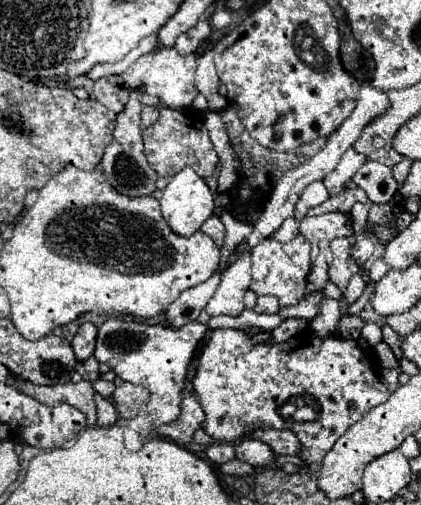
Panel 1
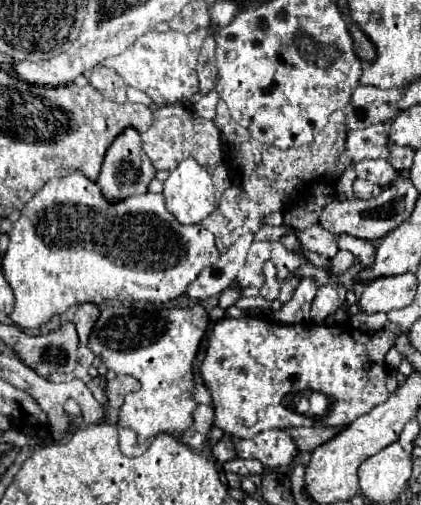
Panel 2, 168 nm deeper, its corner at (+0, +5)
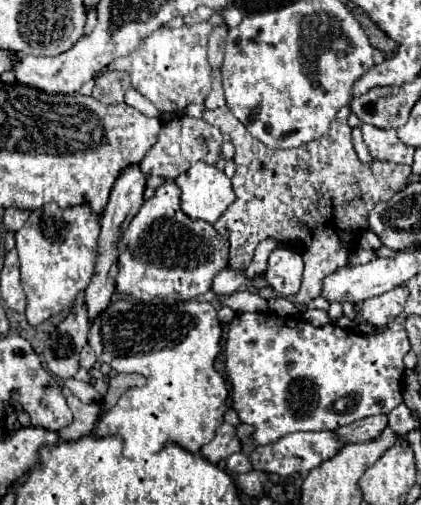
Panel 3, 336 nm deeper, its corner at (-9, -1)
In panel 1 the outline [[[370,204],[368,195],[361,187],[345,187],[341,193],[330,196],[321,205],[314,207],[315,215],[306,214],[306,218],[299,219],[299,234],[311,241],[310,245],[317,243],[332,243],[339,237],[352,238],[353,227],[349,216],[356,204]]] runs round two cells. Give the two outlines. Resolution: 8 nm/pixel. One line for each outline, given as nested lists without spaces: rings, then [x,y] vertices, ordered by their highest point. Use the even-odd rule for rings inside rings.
[[[353,186],[352,188],[348,188],[348,187],[345,187],[345,189],[341,192],[341,193],[337,193],[337,194],[335,194],[335,196],[330,196],[327,200],[325,200],[321,205],[318,205],[316,208],[314,207],[313,209],[315,209],[315,211],[317,211],[317,213],[315,213],[315,215],[309,215],[309,211],[308,211],[308,213],[306,214],[306,217],[307,216],[310,216],[310,217],[314,217],[314,216],[316,216],[316,215],[323,215],[323,213],[329,213],[329,212],[332,212],[332,213],[334,213],[334,212],[340,212],[340,213],[346,213],[346,214],[350,214],[350,211],[352,211],[352,209],[356,206],[356,204],[364,204],[364,205],[368,205],[368,204],[370,204],[370,201],[369,201],[369,198],[368,198],[368,195],[365,193],[365,191],[363,191],[362,189],[361,189],[361,187],[358,187],[358,186]]]
[[[340,212],[299,219],[298,230],[300,235],[311,241],[310,245],[317,245],[317,243],[327,245],[339,237],[351,239],[354,231],[349,214]]]

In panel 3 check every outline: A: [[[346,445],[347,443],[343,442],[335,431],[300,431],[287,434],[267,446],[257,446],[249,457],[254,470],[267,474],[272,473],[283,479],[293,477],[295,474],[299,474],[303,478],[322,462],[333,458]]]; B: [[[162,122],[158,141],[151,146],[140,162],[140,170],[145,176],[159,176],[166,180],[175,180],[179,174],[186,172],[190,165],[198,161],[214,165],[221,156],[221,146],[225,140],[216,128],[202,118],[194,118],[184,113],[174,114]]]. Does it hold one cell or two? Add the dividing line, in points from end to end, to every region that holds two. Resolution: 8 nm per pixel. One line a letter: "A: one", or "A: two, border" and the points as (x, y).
A: one
B: one

